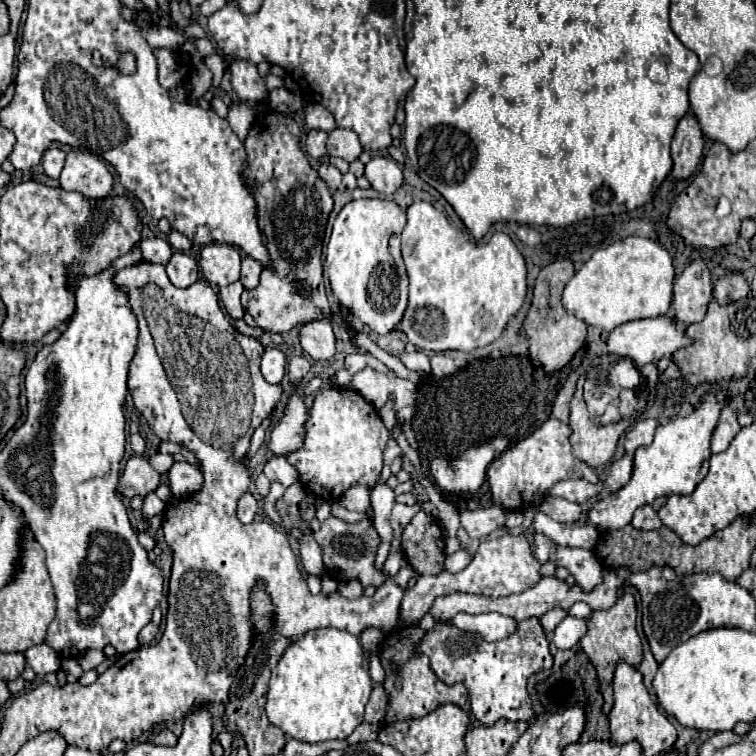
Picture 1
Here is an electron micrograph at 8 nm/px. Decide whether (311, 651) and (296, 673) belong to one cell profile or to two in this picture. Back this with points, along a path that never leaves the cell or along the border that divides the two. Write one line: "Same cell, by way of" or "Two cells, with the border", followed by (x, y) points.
Same cell, by way of (295, 671)

